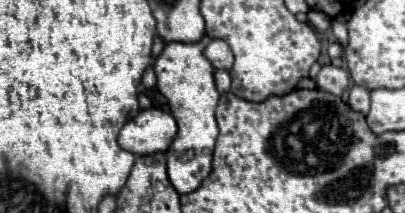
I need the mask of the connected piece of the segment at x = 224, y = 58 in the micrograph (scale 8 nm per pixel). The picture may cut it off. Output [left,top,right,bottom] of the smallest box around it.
[205,40,233,70]

